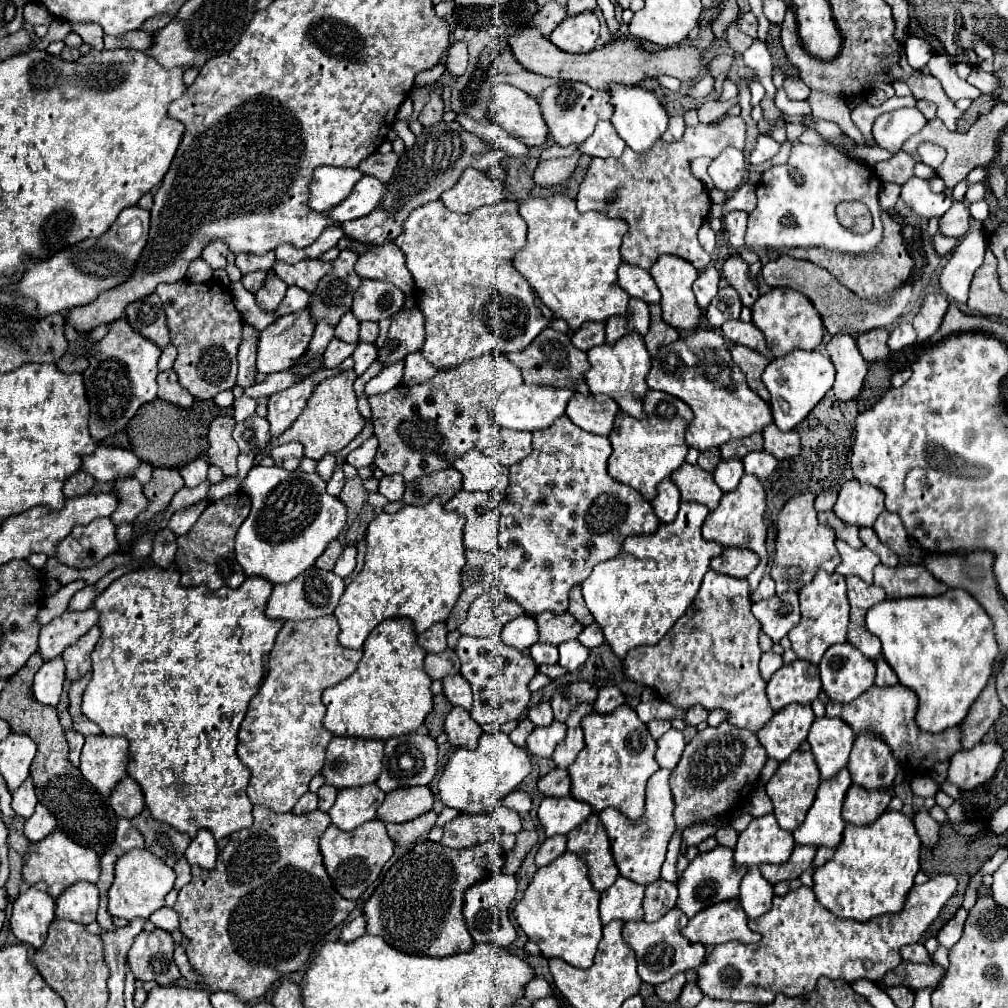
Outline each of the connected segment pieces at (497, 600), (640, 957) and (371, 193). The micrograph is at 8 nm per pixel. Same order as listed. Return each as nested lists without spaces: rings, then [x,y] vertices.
[[[493,587],[481,593],[471,603],[465,621],[459,625],[459,631],[461,635],[487,637],[493,633],[501,633],[505,623],[509,623],[519,615],[523,615],[521,605],[517,605],[503,591]]]
[[[673,907],[667,915],[663,915],[659,921],[653,921],[653,923],[647,923],[647,921],[625,921],[625,925],[623,925],[625,941],[635,951],[637,973],[639,973],[639,977],[645,983],[657,985],[661,981],[667,981],[675,973],[695,969],[695,967],[699,967],[703,963],[705,945],[691,943],[687,937],[681,935],[681,929],[687,925],[687,921],[689,921],[687,915],[681,909],[677,909],[677,907]]]
[[[363,175],[361,181],[345,197],[345,201],[325,211],[325,215],[335,223],[359,219],[363,215],[369,215],[369,211],[373,211],[375,205],[379,205],[383,195],[385,195],[385,185],[375,177]]]

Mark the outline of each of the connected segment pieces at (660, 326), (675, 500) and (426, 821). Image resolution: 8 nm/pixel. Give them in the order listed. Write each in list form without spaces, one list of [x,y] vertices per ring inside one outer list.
[[[653,303],[651,305],[651,327],[649,327],[649,333],[643,337],[649,355],[657,353],[657,345],[677,341],[679,335],[681,335],[679,329],[663,323],[663,319],[661,319],[661,307],[659,307],[659,303]]]
[[[663,479],[663,481],[657,485],[657,495],[655,495],[655,499],[651,501],[651,507],[653,507],[655,515],[659,517],[659,521],[661,521],[661,523],[673,521],[673,517],[677,515],[679,503],[681,503],[679,489],[673,485],[671,479]]]
[[[431,811],[407,823],[389,823],[387,833],[397,845],[411,845],[429,833],[429,829],[435,825],[435,819],[437,819],[437,813]]]

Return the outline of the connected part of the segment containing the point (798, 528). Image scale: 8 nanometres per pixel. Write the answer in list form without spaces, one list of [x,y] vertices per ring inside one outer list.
[[[803,493],[791,497],[777,515],[777,539],[775,539],[775,559],[771,565],[771,579],[777,585],[777,595],[795,589],[799,591],[807,585],[817,569],[825,569],[829,573],[839,565],[839,553],[835,549],[835,533],[831,527],[819,523],[817,511],[813,507],[815,495]]]

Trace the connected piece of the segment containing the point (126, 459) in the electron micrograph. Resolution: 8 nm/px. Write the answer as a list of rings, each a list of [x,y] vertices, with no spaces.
[[[99,445],[95,453],[85,455],[85,459],[81,459],[81,469],[97,481],[113,481],[117,477],[133,475],[139,463],[141,461],[127,449]]]

